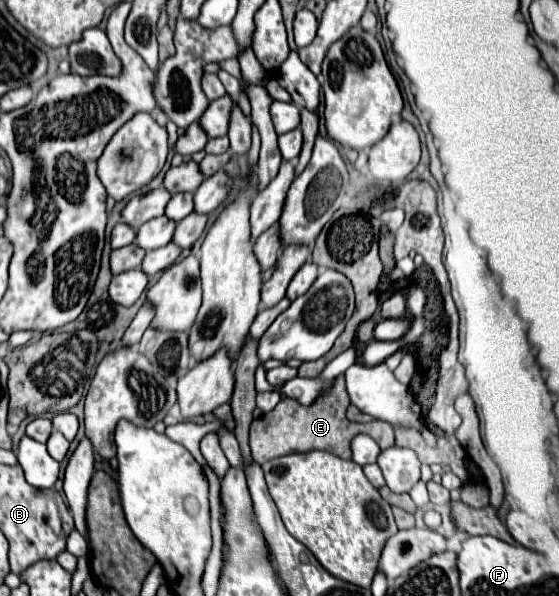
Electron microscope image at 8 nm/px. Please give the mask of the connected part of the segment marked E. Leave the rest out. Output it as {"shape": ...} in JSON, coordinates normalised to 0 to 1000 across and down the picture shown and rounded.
{"shape":[[[605,631],[594,651],[583,658],[583,664],[565,668],[565,674],[558,674],[555,681],[540,681],[522,668],[504,668],[487,691],[454,705],[447,715],[447,752],[451,752],[454,775],[472,779],[494,765],[512,765],[522,758],[555,758],[555,755],[583,755],[615,772],[626,772],[630,768],[626,745],[630,745],[630,735],[640,728],[658,728],[676,742],[683,755],[708,748],[701,715],[680,705],[669,705],[658,711],[626,708],[619,701],[623,681],[626,681],[626,671],[615,648],[615,631]]]}

